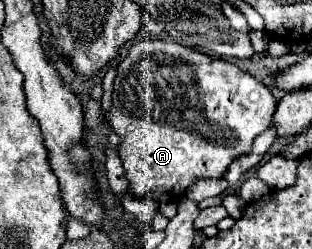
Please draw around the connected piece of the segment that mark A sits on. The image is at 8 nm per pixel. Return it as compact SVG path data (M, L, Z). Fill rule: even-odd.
M142 40L128 50L128 56L118 66L112 106L106 112L106 120L122 138L120 158L130 182L128 192L164 204L178 202L186 188L194 184L194 178L222 178L230 162L236 156L248 154L254 138L272 124L274 110L276 98L272 90L256 82L236 64L206 56L176 42ZM198 90L204 100L204 118L210 124L198 122Z

